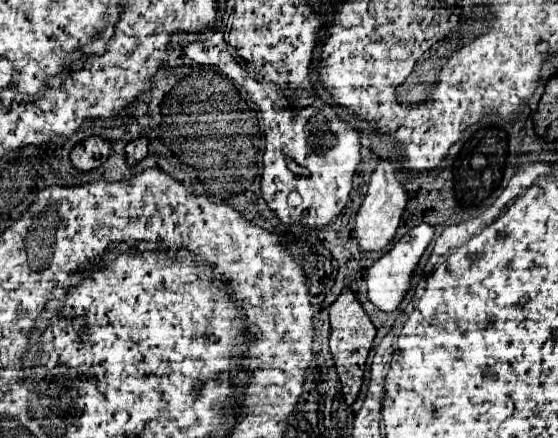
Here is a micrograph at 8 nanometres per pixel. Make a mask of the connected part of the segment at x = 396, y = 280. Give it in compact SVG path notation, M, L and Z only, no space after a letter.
M420 223L416 225L414 229L410 229L400 241L394 241L390 245L390 249L372 263L372 267L368 269L368 275L366 275L366 281L368 281L368 299L382 311L394 311L404 293L408 291L410 287L410 277L424 253L424 249L428 247L428 243L432 241L434 237L434 227L428 225L428 223Z

